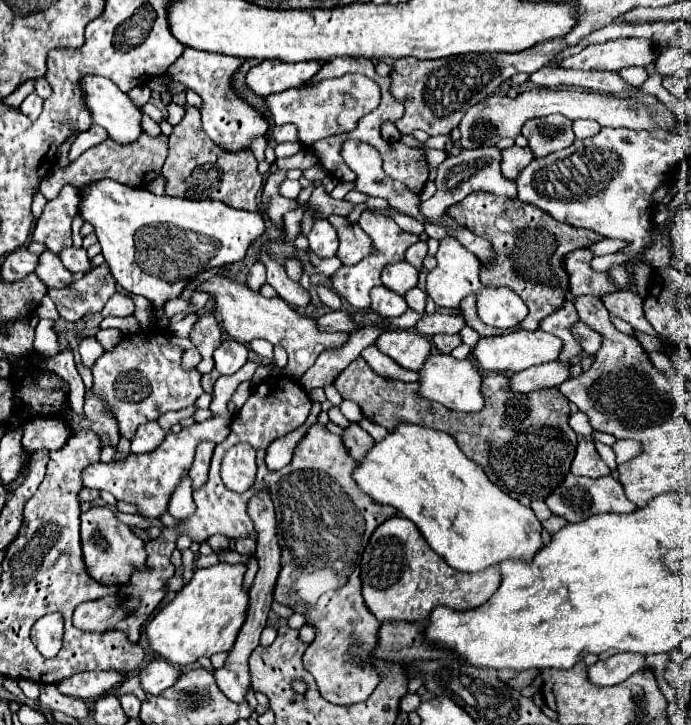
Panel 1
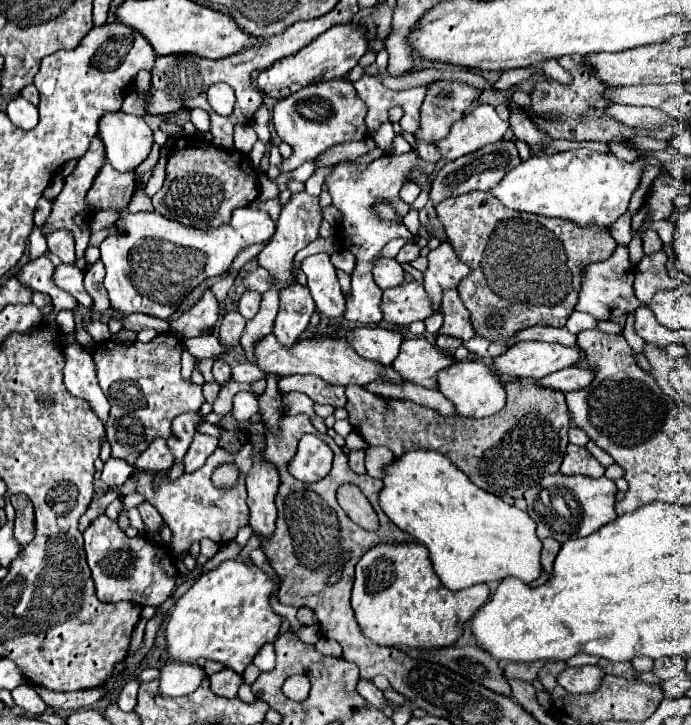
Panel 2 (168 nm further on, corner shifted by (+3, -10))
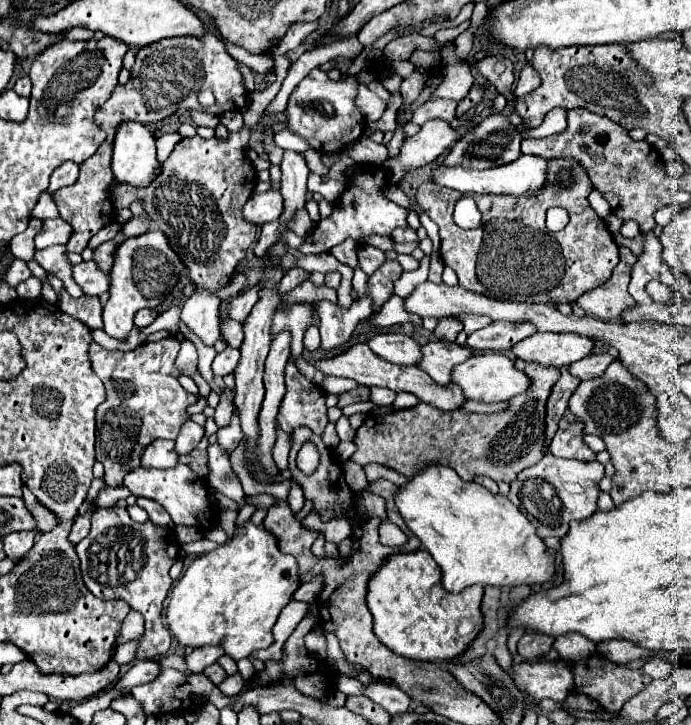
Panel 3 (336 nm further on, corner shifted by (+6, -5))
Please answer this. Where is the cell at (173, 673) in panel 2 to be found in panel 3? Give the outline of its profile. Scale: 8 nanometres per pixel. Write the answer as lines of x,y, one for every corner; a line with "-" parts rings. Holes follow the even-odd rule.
205,646
205,648
195,648
185,660
187,660
187,666
191,672
199,674
203,672
209,664
217,662
221,656
225,654
225,650
221,646

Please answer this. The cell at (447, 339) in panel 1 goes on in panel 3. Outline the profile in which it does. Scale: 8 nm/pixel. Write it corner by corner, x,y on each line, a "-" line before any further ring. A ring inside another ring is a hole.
445,316
439,320
437,328
433,330
433,334
439,338
439,340
447,340
447,342
455,342
457,334
463,330
463,324
459,318
455,316

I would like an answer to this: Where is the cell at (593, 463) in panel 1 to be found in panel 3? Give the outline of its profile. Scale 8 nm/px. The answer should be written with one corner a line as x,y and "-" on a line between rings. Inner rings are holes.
571,422
567,430
557,430
549,452
559,458
595,460
595,452
583,442
583,422

